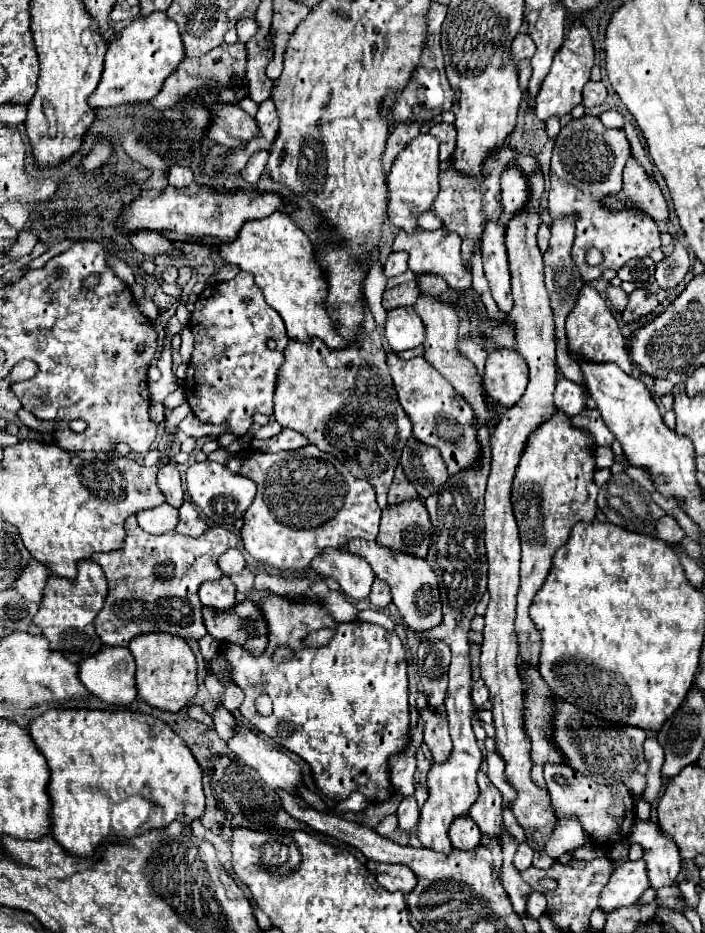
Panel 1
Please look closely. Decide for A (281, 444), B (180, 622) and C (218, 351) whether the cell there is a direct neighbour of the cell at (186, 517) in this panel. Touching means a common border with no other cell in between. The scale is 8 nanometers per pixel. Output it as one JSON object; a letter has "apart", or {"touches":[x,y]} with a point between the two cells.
{"A":"apart","B":{"touches":[191,535]},"C":"apart"}

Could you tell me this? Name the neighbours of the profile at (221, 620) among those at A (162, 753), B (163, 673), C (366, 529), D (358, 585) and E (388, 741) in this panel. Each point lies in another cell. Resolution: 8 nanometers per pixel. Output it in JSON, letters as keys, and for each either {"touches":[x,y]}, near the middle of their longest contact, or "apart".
{"A":"apart","B":"apart","C":"apart","D":"apart","E":{"touches":[267,637]}}

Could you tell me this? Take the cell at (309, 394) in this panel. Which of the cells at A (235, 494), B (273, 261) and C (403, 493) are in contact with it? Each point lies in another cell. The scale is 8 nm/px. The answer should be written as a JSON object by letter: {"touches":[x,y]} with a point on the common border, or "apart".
{"A":"apart","B":{"touches":[320,342]},"C":{"touches":[390,484]}}

